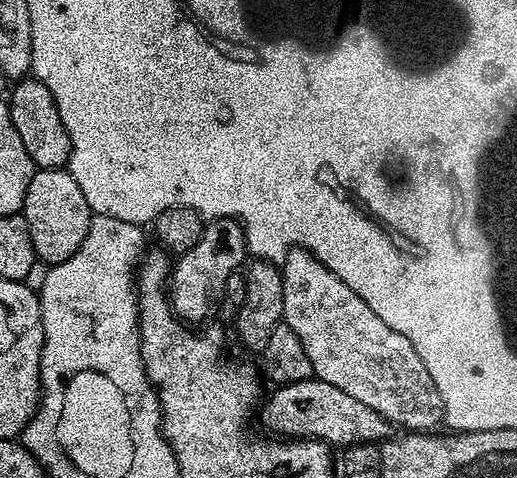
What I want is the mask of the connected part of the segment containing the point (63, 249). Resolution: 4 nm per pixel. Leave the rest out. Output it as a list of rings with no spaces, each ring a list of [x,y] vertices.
[[[39,169],[29,181],[29,189],[25,189],[21,214],[29,225],[29,237],[33,237],[36,256],[50,265],[69,261],[69,257],[81,249],[81,241],[85,241],[85,233],[89,233],[93,212],[89,201],[85,201],[85,193],[81,193],[77,181],[73,181],[70,170]]]

